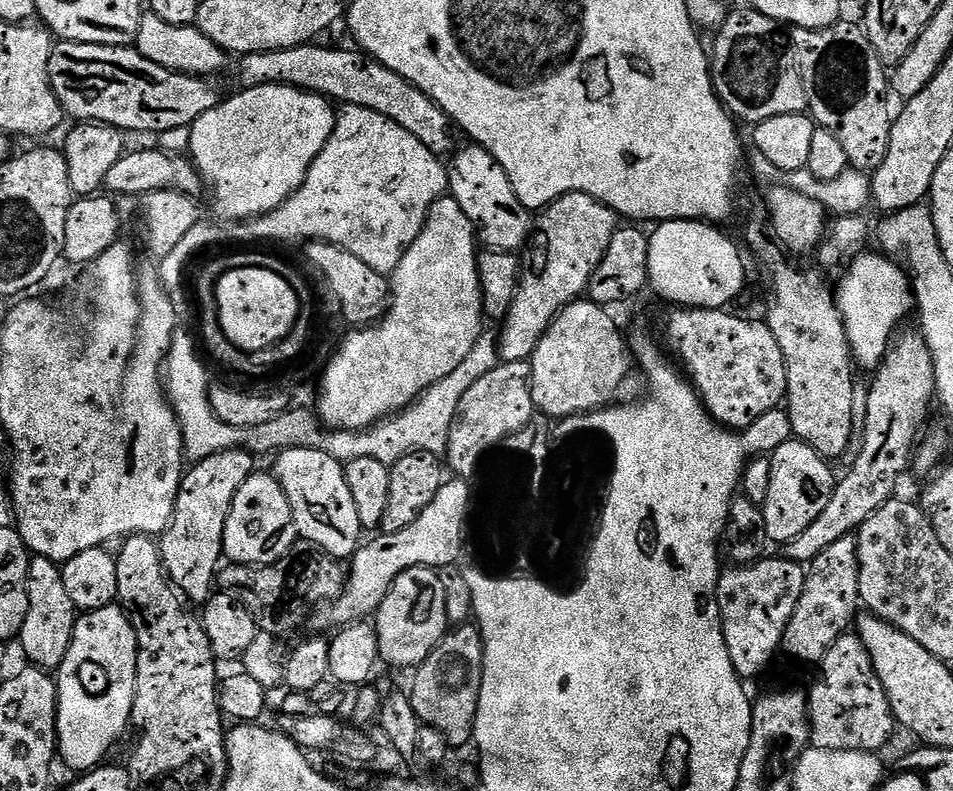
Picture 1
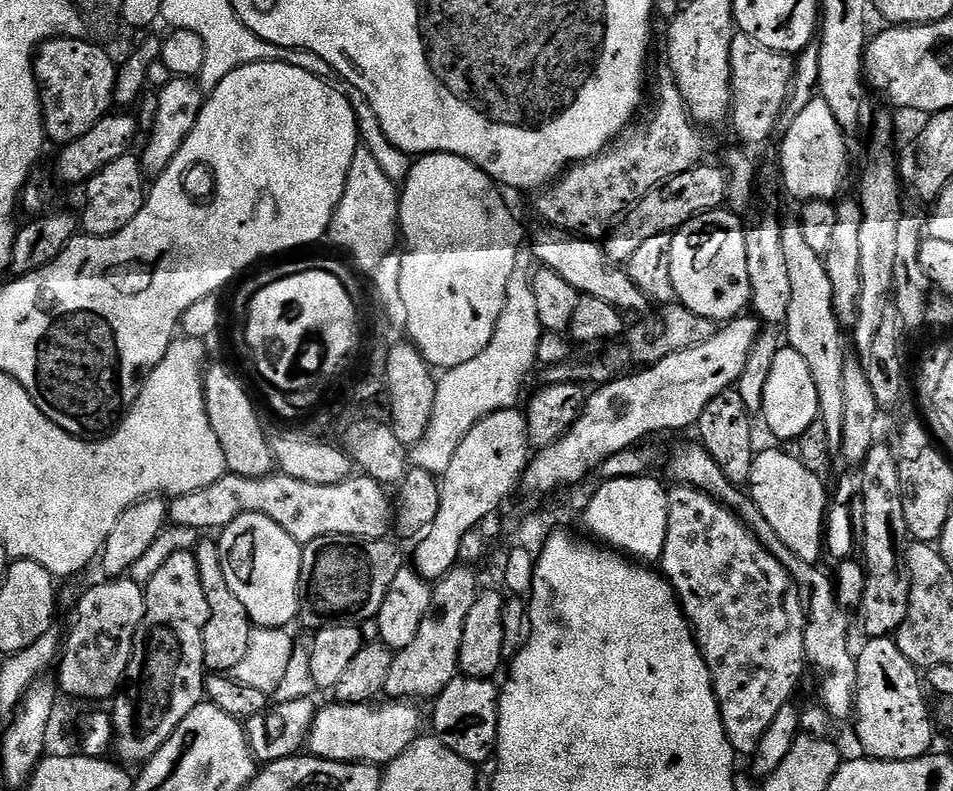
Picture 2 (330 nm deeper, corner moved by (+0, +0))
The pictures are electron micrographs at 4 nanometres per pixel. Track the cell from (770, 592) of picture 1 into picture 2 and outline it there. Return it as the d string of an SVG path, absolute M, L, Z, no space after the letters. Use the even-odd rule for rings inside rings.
M672 486L667 493L666 542L658 564L664 579L676 592L684 616L692 625L696 645L710 670L726 738L737 754L748 758L755 753L762 734L766 734L778 710L793 699L792 695L804 676L808 658L804 637L806 613L798 586L782 564L756 541L756 536L731 508L710 499L697 488Z

